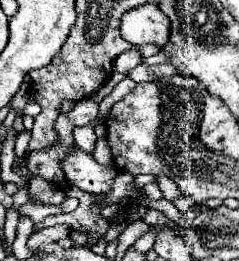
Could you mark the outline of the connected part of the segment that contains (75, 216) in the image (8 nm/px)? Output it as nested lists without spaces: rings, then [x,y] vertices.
[[[69,186],[67,188],[67,196],[79,198],[79,206],[73,212],[69,212],[69,214],[59,214],[59,216],[45,218],[39,224],[39,228],[43,228],[43,226],[55,226],[55,224],[65,224],[71,230],[85,232],[89,240],[99,240],[101,236],[105,236],[105,232],[109,228],[109,222],[99,212],[91,210],[91,204],[97,201],[104,201],[105,195],[85,194],[83,190],[77,190],[75,186]]]

